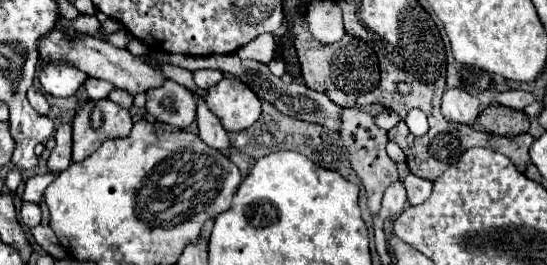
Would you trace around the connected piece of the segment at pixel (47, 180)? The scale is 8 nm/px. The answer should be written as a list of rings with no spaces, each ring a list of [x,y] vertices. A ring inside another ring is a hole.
[[[37,174],[37,176],[31,176],[27,180],[27,186],[25,186],[25,192],[23,192],[23,200],[27,202],[39,202],[45,188],[57,178],[57,174]]]

